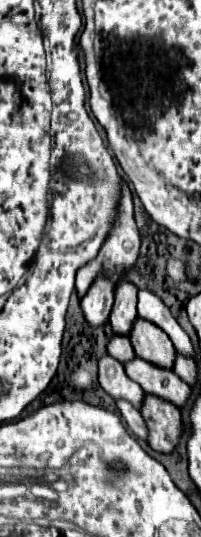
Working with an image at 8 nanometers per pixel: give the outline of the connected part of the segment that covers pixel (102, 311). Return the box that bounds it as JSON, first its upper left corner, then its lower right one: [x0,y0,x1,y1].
[80,274,114,326]

